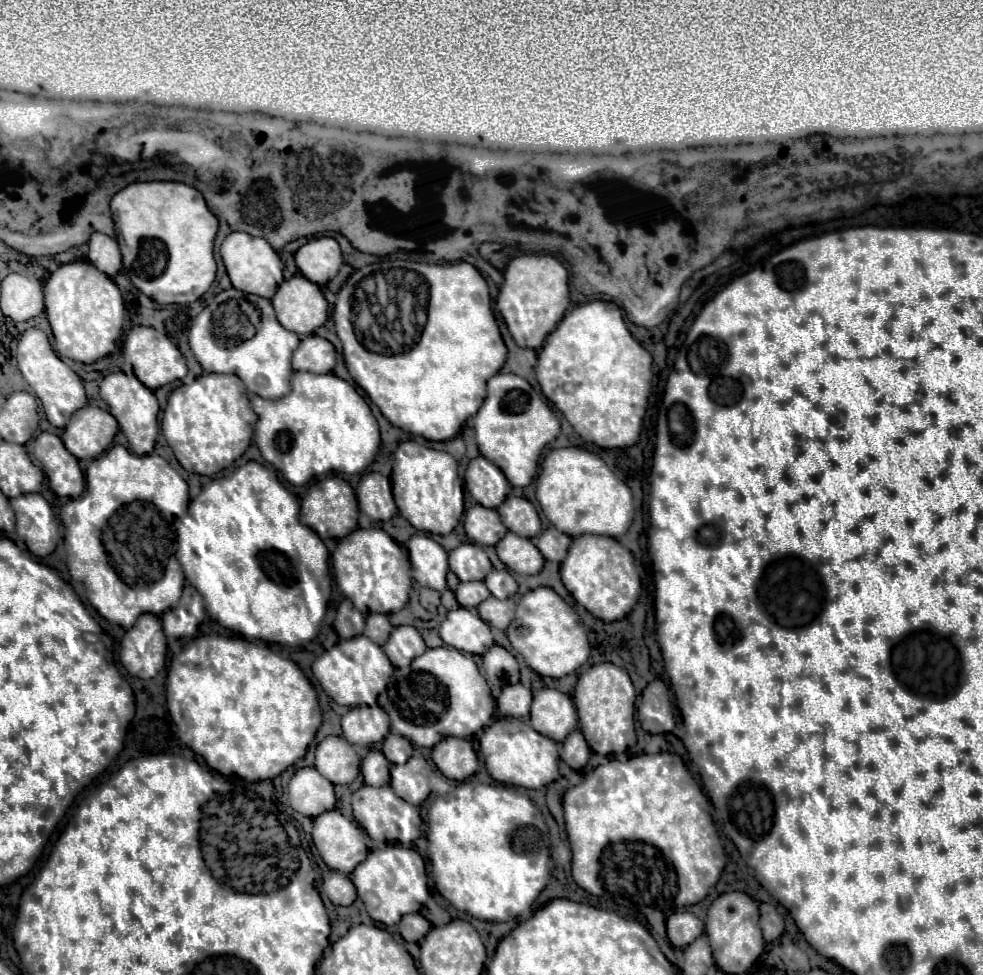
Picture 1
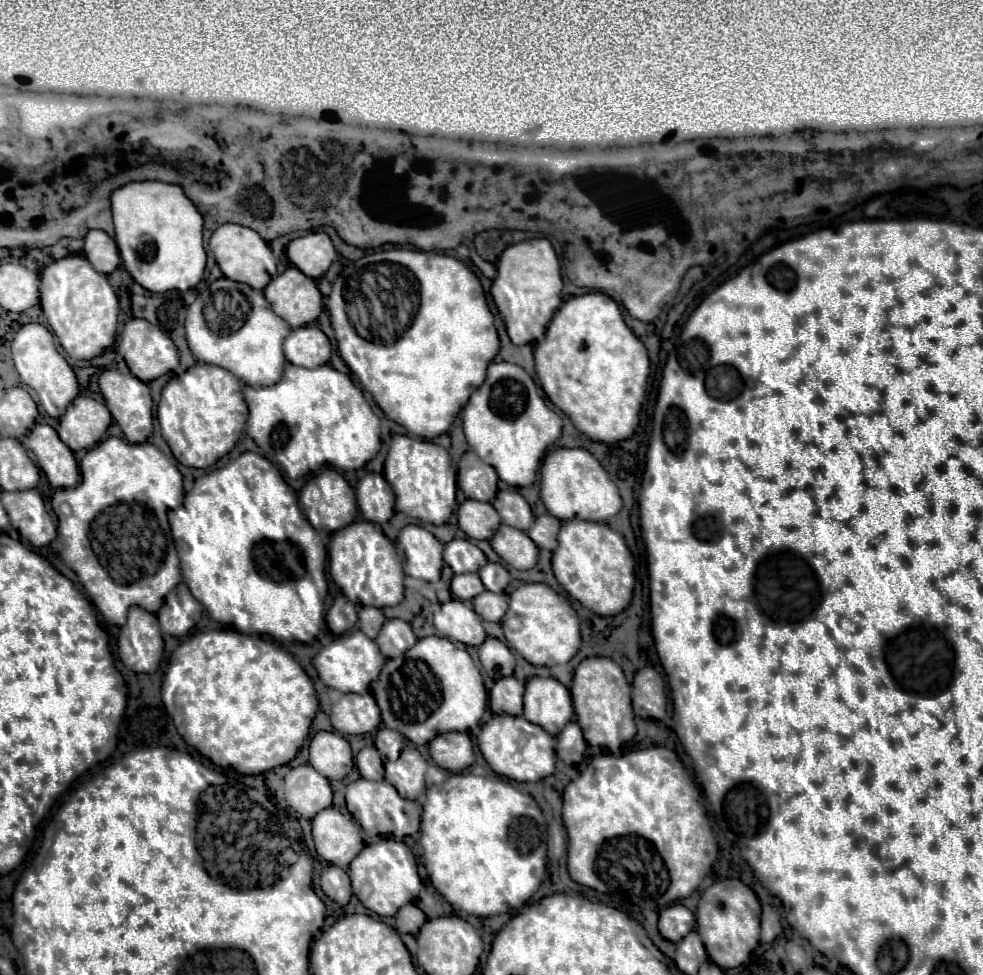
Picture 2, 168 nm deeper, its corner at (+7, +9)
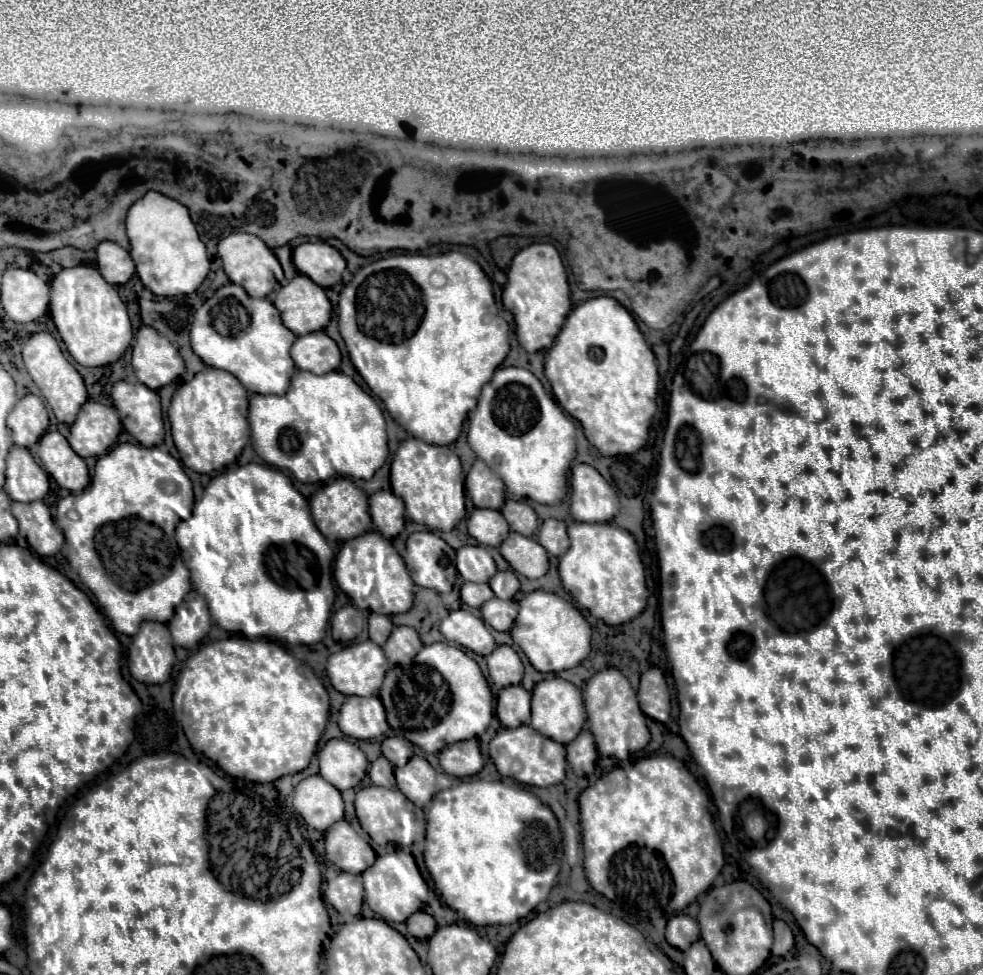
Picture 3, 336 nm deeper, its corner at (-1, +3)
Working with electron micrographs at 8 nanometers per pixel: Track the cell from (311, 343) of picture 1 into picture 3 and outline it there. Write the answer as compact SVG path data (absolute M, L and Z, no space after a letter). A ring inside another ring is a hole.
M325 332L299 336L291 346L291 358L299 370L309 370L313 374L327 374L341 364L341 352Z

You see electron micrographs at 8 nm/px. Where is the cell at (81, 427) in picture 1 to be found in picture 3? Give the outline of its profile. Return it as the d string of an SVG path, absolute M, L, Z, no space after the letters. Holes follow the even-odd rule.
M87 400L71 426L69 444L81 456L101 456L117 440L121 422L113 406Z

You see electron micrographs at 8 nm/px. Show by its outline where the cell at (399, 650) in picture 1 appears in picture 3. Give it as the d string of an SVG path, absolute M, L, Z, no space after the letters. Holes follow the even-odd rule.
M397 626L397 628L393 628L389 640L385 642L383 652L391 664L407 666L407 664L411 664L413 656L417 656L417 652L421 648L423 648L423 642L421 642L419 634L415 632L415 628Z

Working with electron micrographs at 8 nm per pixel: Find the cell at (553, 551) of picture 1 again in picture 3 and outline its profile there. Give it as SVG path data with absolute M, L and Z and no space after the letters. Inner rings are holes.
M545 520L537 532L537 542L551 554L561 556L569 548L569 536L567 536L567 524L563 520Z

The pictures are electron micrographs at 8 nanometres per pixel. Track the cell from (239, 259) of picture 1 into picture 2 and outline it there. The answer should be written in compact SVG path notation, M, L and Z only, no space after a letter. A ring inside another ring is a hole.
M239 224L219 226L209 240L209 248L215 254L215 260L221 272L225 274L225 278L249 284L255 290L263 290L269 284L269 280L277 276L277 262L271 256L272 251L269 246L269 243L265 242L255 230L239 226Z

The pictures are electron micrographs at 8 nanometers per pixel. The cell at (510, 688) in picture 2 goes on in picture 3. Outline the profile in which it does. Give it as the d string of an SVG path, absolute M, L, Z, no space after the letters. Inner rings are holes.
M521 686L503 688L497 696L497 718L505 728L517 728L529 724L531 694Z

